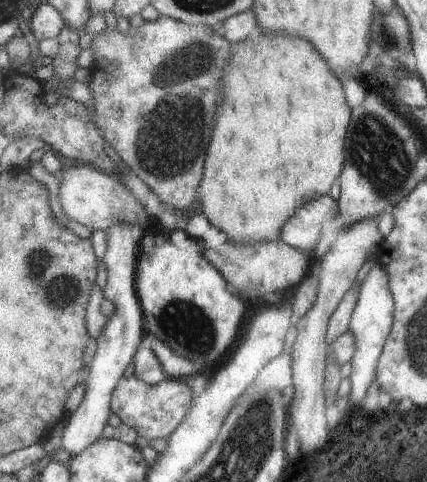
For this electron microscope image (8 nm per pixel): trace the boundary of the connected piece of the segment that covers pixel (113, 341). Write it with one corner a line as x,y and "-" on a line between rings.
126,221
116,222
112,226
108,226
106,230
103,230
104,236
106,236
106,250
104,254
98,259
101,266
104,266
104,274
106,274
106,282
104,282
104,288
102,288
101,294
104,299
109,300
114,308
112,314
107,316
106,324
102,328
102,334
96,339
96,349
90,364
88,364
88,374
84,376
85,391
81,402
78,407
71,414
67,414
65,418
66,423
62,428
62,434
60,438
60,448
70,452
70,458
65,462
66,465
69,461
82,452
86,446
92,444
98,437
101,436
102,428
106,426
106,419
110,415
109,400
112,389
116,386
116,383
122,376
130,371
130,364
132,356
137,351
138,344
140,344
142,336
142,324
143,314
141,313
137,296
135,293
135,268
137,263
137,257
139,256
139,242
143,237
143,230
138,226
132,226

